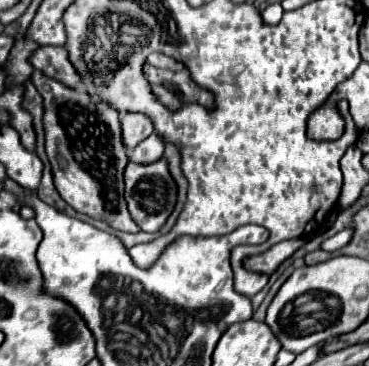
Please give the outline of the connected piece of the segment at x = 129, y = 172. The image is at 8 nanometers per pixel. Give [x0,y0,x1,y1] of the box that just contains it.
[125,159,177,233]

